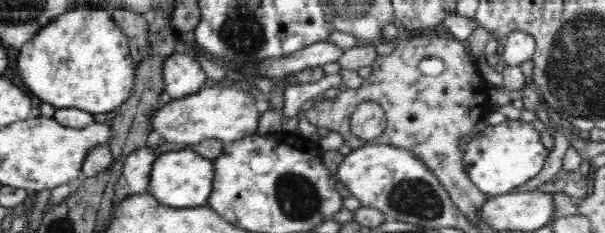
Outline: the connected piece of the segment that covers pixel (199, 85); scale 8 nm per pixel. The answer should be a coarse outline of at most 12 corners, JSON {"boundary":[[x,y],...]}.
{"boundary":[[178,50],[162,66],[165,93],[181,100],[208,77],[194,56]]}

